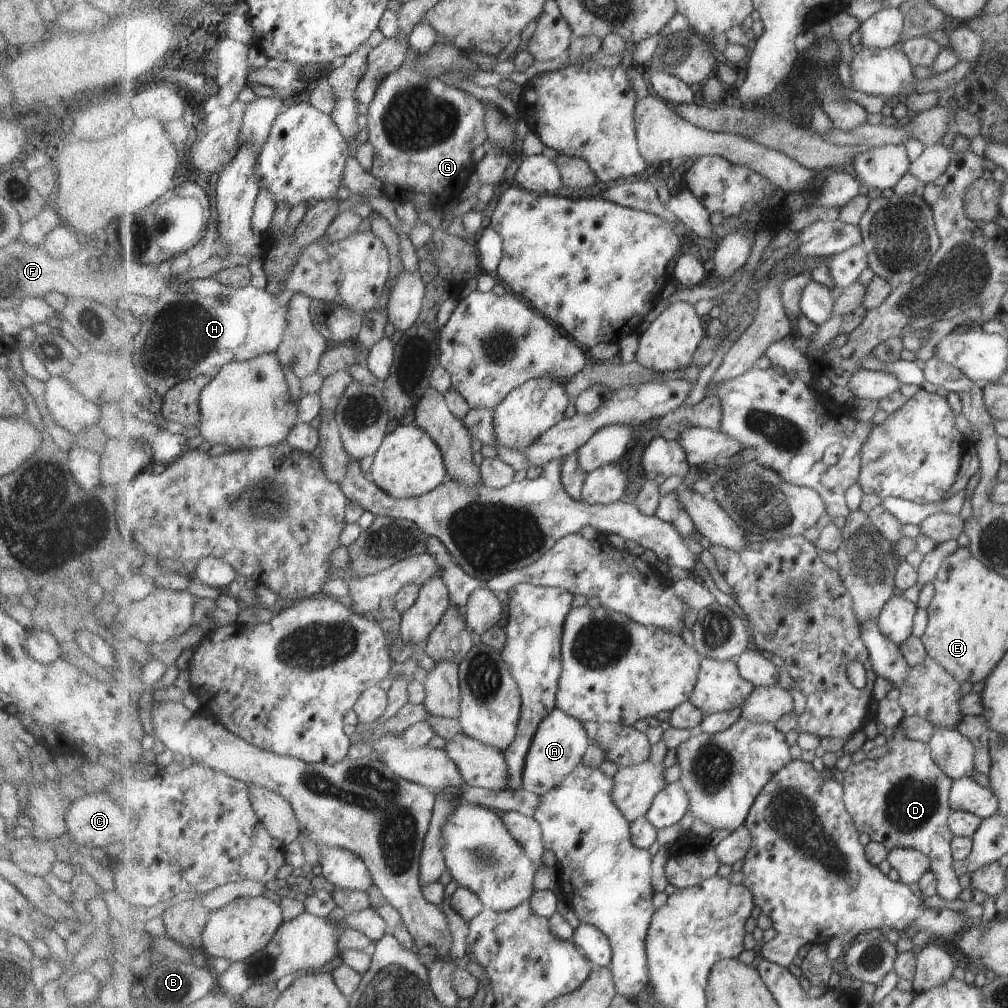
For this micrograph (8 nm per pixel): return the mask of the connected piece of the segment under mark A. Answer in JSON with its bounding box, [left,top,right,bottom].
[522,709,591,797]

